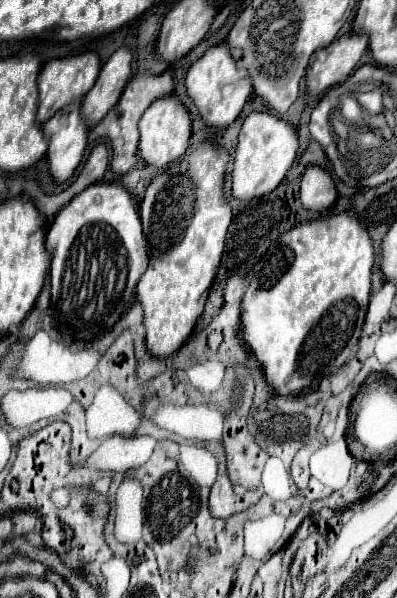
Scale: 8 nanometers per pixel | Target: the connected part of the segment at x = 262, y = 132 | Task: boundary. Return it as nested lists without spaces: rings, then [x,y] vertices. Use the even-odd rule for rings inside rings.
[[[263,110],[251,112],[243,122],[243,128],[239,132],[239,144],[235,150],[233,184],[231,184],[233,196],[239,200],[251,200],[273,192],[285,178],[287,170],[291,168],[297,156],[297,148],[299,148],[297,128],[291,122],[283,118],[273,118],[271,112]]]

